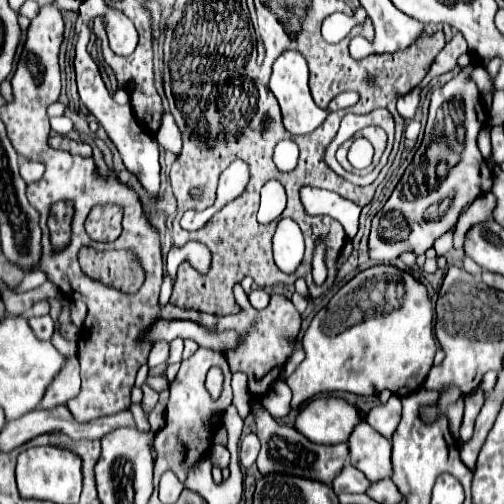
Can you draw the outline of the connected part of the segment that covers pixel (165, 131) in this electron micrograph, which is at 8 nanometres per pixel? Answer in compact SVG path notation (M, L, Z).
M169 112L163 114L163 122L161 122L161 128L157 132L157 142L159 142L159 146L181 146L179 128Z

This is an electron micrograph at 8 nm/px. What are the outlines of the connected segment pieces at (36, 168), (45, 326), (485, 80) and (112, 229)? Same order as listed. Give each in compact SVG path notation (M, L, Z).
M23 162L21 164L21 176L27 184L37 182L43 174L45 174L45 166L39 164L39 162Z
M43 316L43 318L29 318L29 326L33 328L35 336L37 338L43 338L43 340L49 340L51 334L53 334L53 320L51 316Z
M483 67L474 69L471 73L471 79L476 82L481 94L493 92L493 79Z
M119 204L95 206L85 222L87 234L97 242L113 242L122 231L123 210Z

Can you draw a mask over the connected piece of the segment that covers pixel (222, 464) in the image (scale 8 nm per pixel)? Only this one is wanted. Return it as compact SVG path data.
M215 444L215 446L209 450L209 458L211 458L213 466L219 466L219 468L227 468L227 466L229 466L229 450L227 450L225 446Z

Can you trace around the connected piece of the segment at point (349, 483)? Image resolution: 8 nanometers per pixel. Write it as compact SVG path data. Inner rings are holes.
M345 464L341 474L333 480L333 490L337 494L341 492L367 492L371 482L365 478L363 472L359 472L355 466Z

